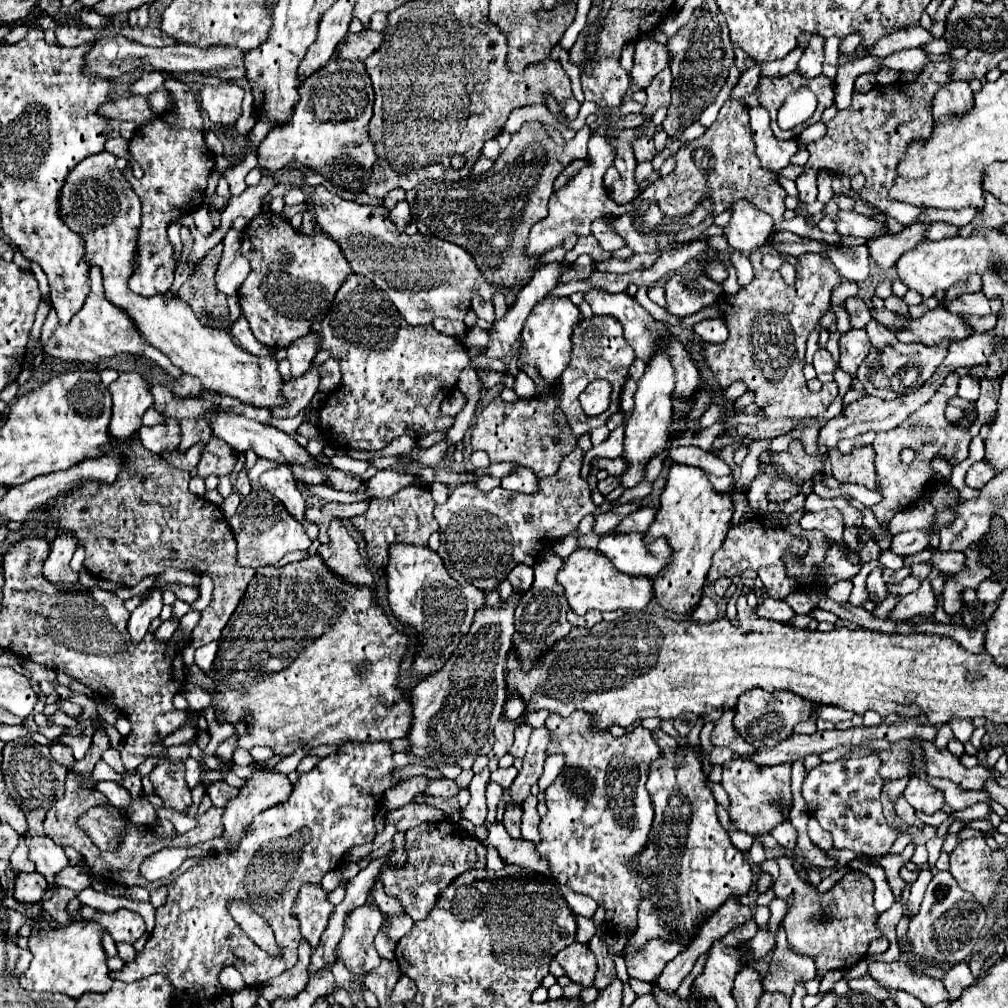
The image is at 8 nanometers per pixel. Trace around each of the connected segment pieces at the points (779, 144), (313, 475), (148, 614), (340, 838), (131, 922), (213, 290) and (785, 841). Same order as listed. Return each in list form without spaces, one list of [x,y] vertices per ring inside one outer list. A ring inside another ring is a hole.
[[[762,106],[750,110],[752,138],[756,142],[756,154],[764,168],[780,172],[790,164],[790,158],[798,152],[796,140],[778,140],[770,130],[770,116]]]
[[[292,468],[292,472],[294,474],[298,474],[296,476],[296,480],[306,480],[308,484],[324,484],[324,478],[320,476],[320,472],[304,472],[304,468]]]
[[[154,590],[130,616],[128,620],[128,632],[132,640],[142,640],[144,634],[148,632],[150,622],[160,616],[162,610],[162,590]]]
[[[348,742],[340,746],[338,752],[322,758],[320,764],[312,772],[302,774],[300,780],[294,784],[292,796],[284,804],[278,804],[276,808],[270,808],[262,812],[260,816],[256,816],[232,852],[228,852],[228,846],[226,846],[228,842],[224,842],[224,836],[198,844],[192,856],[202,858],[202,864],[188,870],[186,874],[182,874],[180,878],[168,884],[168,900],[164,906],[156,910],[156,928],[152,930],[152,938],[148,938],[144,950],[138,952],[136,960],[126,962],[120,972],[112,972],[112,978],[118,978],[122,982],[134,982],[152,974],[164,974],[176,990],[174,998],[178,1000],[178,1004],[182,1002],[198,1004],[198,1000],[212,1000],[214,996],[222,994],[216,978],[222,966],[226,964],[236,966],[248,986],[264,984],[270,978],[290,970],[298,960],[296,948],[300,942],[300,922],[290,910],[294,908],[300,886],[308,882],[320,884],[322,876],[328,870],[338,868],[336,864],[342,860],[348,848],[374,840],[374,834],[376,834],[374,810],[378,808],[382,794],[396,784],[396,780],[390,774],[392,768],[394,768],[394,762],[392,762],[392,750],[388,742],[372,742],[372,744]],[[236,900],[250,904],[252,910],[260,914],[272,926],[276,944],[280,948],[278,956],[268,956],[234,922],[234,918],[228,912],[228,904]]]
[[[81,905],[79,912],[84,920],[98,922],[104,928],[108,928],[108,934],[116,942],[134,944],[146,932],[146,924],[144,924],[142,916],[132,910],[126,910],[126,908],[112,913],[104,913],[87,905]]]
[[[218,242],[198,264],[192,268],[190,278],[178,290],[178,298],[186,302],[198,320],[208,328],[230,330],[230,310],[228,310],[228,296],[216,288],[214,274],[218,270],[218,262],[222,258],[224,244]]]
[[[790,822],[780,824],[780,828],[774,828],[770,834],[774,836],[774,840],[776,840],[780,846],[784,846],[784,848],[788,848],[788,850],[796,848],[796,836],[798,836],[798,832],[796,832],[796,828],[794,828]]]

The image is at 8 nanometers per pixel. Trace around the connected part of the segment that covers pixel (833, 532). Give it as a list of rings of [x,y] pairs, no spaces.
[[[824,510],[824,512],[804,512],[800,518],[800,528],[804,530],[820,530],[824,536],[840,544],[842,542],[842,532],[844,532],[844,522],[842,516],[836,510]]]

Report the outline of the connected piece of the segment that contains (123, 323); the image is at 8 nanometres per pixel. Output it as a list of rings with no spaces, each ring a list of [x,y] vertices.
[[[90,266],[88,268],[88,278],[90,278],[90,294],[88,294],[82,310],[66,326],[58,326],[58,330],[54,330],[48,344],[44,346],[44,354],[54,356],[54,358],[64,360],[64,362],[92,362],[92,364],[96,364],[100,358],[110,358],[110,356],[124,354],[124,352],[128,352],[128,354],[144,354],[154,364],[158,364],[162,370],[166,370],[173,378],[178,379],[183,375],[180,368],[174,366],[160,350],[152,348],[140,336],[140,332],[136,330],[136,324],[132,324],[128,314],[122,308],[116,308],[106,298],[100,268]]]

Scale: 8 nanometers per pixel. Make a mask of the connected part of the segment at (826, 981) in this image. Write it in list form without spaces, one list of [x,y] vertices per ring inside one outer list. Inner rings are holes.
[[[832,972],[832,974],[826,974],[826,976],[822,978],[822,982],[820,982],[820,990],[818,990],[818,996],[822,996],[822,994],[830,992],[838,980],[842,980],[842,972]]]

